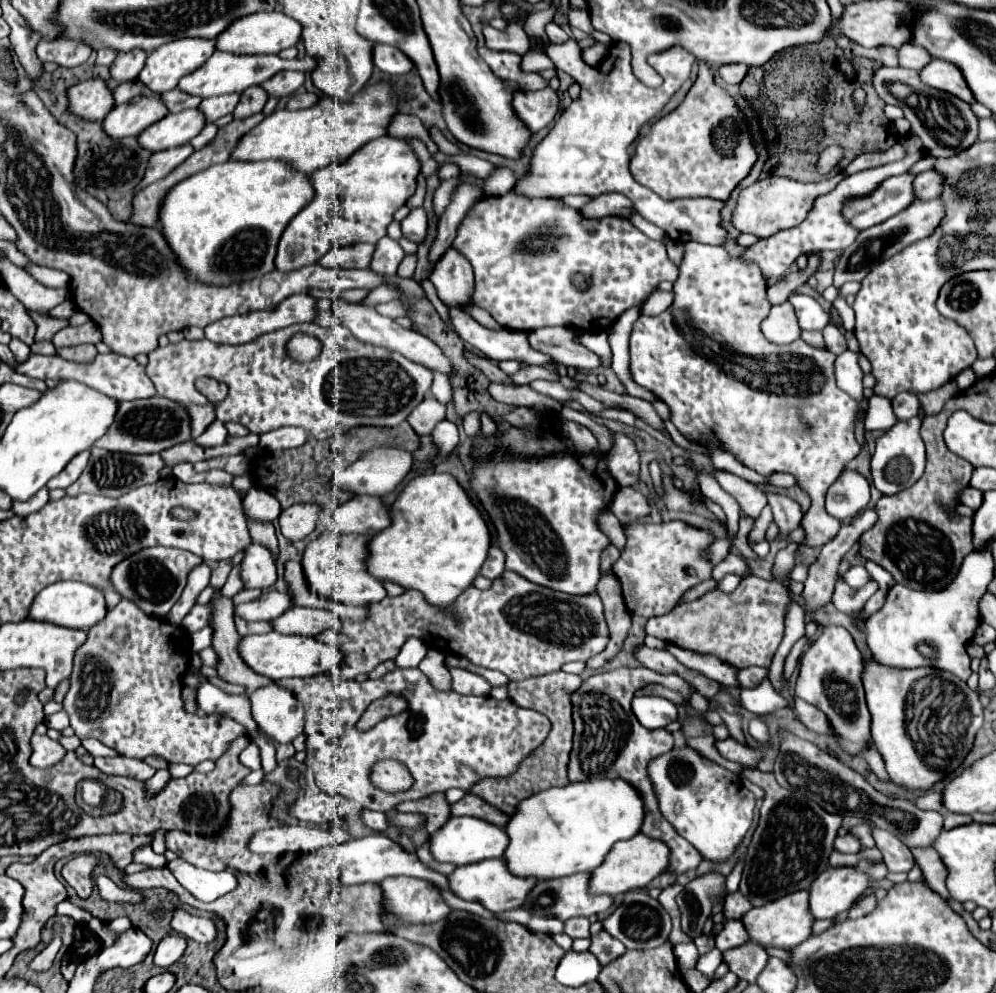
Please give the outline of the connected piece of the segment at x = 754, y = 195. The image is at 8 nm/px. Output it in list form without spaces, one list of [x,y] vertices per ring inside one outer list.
[[[842,173],[832,179],[818,181],[818,183],[802,183],[802,181],[794,181],[788,177],[776,177],[776,175],[760,179],[754,185],[740,191],[736,207],[732,211],[732,227],[738,229],[740,233],[752,233],[756,237],[770,237],[780,229],[794,227],[804,221],[814,199],[830,193],[840,181],[842,181]]]

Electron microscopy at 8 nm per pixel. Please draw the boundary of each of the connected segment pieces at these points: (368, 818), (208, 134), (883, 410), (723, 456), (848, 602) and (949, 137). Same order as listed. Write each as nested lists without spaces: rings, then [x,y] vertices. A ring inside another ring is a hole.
[[[362,811],[362,819],[368,827],[376,829],[376,831],[386,831],[390,825],[388,825],[388,817],[386,813],[380,813],[380,811]]]
[[[208,123],[192,141],[190,141],[190,145],[194,147],[194,149],[202,149],[206,143],[210,143],[212,139],[214,139],[214,135],[216,135],[216,131],[218,131],[218,127],[214,125],[214,123]]]
[[[872,395],[868,397],[868,409],[866,409],[866,431],[888,431],[896,423],[896,415],[892,411],[890,399]]]
[[[714,449],[714,451],[710,451],[710,453],[712,453],[712,463],[714,463],[716,469],[730,471],[730,473],[746,479],[746,481],[752,481],[752,483],[766,483],[766,479],[764,479],[762,475],[746,469],[742,463],[738,463],[738,461],[734,459],[734,455],[730,455],[730,453],[726,453],[726,451],[720,451],[720,449]]]
[[[840,577],[836,579],[836,589],[832,595],[832,603],[836,605],[838,611],[846,613],[846,615],[854,615],[858,611],[858,607],[864,607],[864,603],[868,601],[868,597],[874,593],[874,581],[868,583],[866,587],[852,589],[848,587]]]
[[[880,67],[880,69],[874,71],[872,83],[874,83],[874,89],[878,91],[878,95],[880,95],[880,99],[884,103],[902,105],[904,117],[912,125],[912,133],[922,139],[924,151],[928,155],[932,155],[932,157],[950,157],[950,155],[956,155],[962,149],[968,149],[976,141],[978,119],[974,117],[970,105],[964,103],[964,101],[960,101],[958,97],[946,93],[946,91],[938,91],[938,89],[922,85],[916,71],[902,69],[902,67]],[[894,83],[908,85],[912,89],[912,95],[906,97],[906,99],[894,97],[892,91],[890,91],[890,87]]]

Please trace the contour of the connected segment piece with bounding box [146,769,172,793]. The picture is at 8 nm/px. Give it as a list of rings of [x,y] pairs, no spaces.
[[[166,769],[156,771],[156,775],[154,775],[150,781],[146,781],[148,793],[158,793],[158,791],[162,791],[162,787],[164,787],[170,779],[172,779],[172,775],[170,775]]]

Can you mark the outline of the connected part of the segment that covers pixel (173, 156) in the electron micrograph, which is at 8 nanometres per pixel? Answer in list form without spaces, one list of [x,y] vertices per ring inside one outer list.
[[[182,145],[182,147],[174,147],[168,151],[160,151],[154,153],[150,157],[150,165],[146,167],[146,177],[142,177],[142,181],[138,183],[138,189],[134,189],[134,193],[142,191],[142,187],[166,177],[170,171],[174,171],[182,161],[186,161],[190,157],[194,149],[190,145]]]

